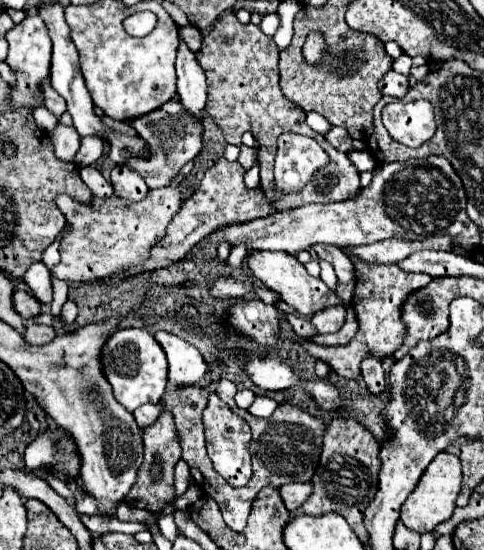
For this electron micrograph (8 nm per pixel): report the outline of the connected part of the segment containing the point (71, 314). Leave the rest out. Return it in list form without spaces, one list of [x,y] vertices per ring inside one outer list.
[[[67,300],[62,307],[61,315],[63,316],[62,319],[65,323],[73,323],[78,316],[78,308],[75,302]]]

